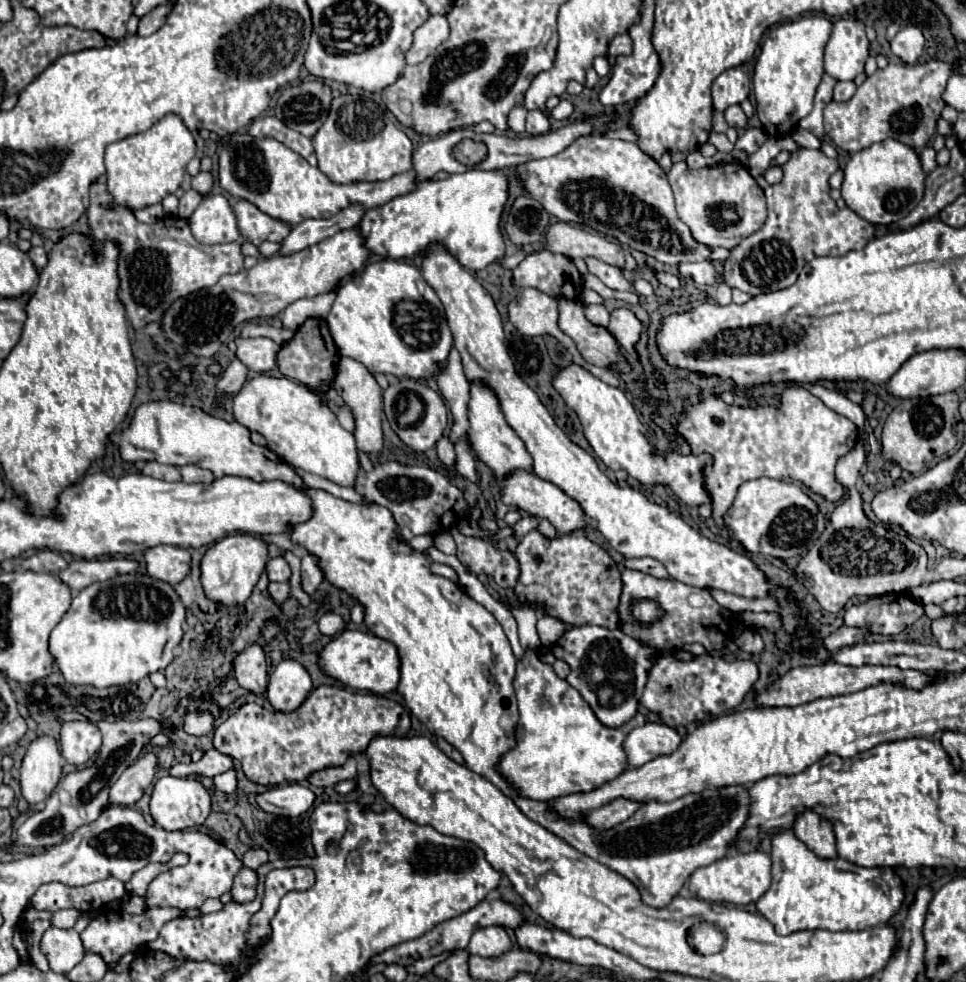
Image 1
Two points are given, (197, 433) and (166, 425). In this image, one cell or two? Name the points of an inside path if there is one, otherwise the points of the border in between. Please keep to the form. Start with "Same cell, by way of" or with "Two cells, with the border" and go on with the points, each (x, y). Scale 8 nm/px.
Same cell, by way of (179, 436)

